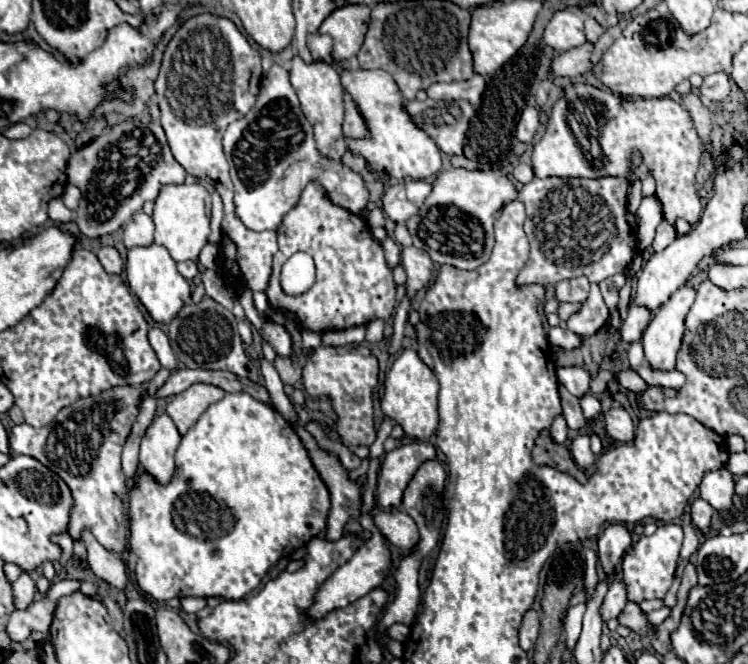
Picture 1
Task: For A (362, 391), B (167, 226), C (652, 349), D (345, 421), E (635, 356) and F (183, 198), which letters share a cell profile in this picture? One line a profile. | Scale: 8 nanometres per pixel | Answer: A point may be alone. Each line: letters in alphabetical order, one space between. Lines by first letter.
A D
B F
C
E

